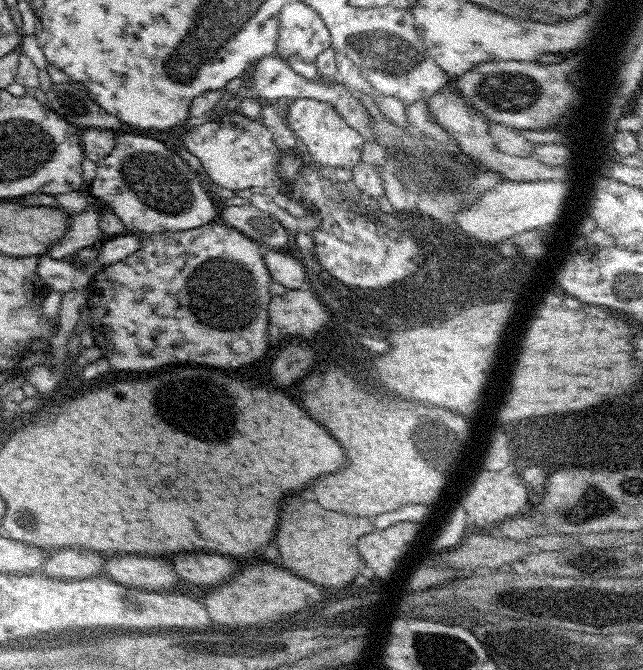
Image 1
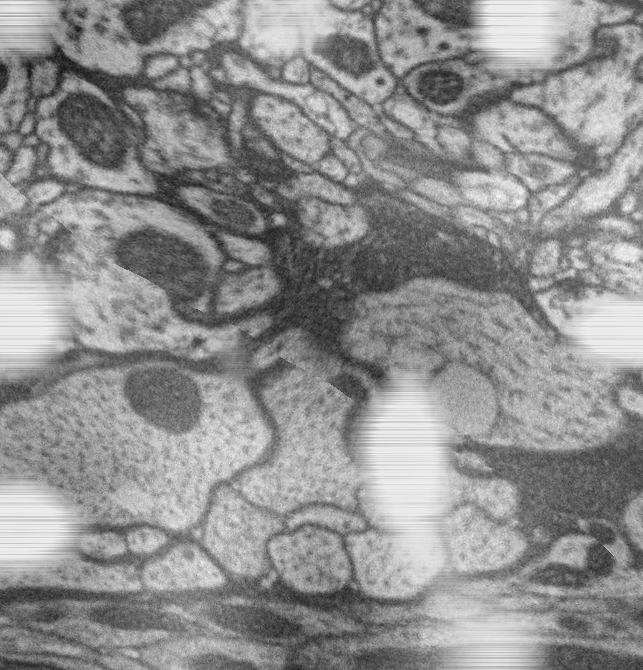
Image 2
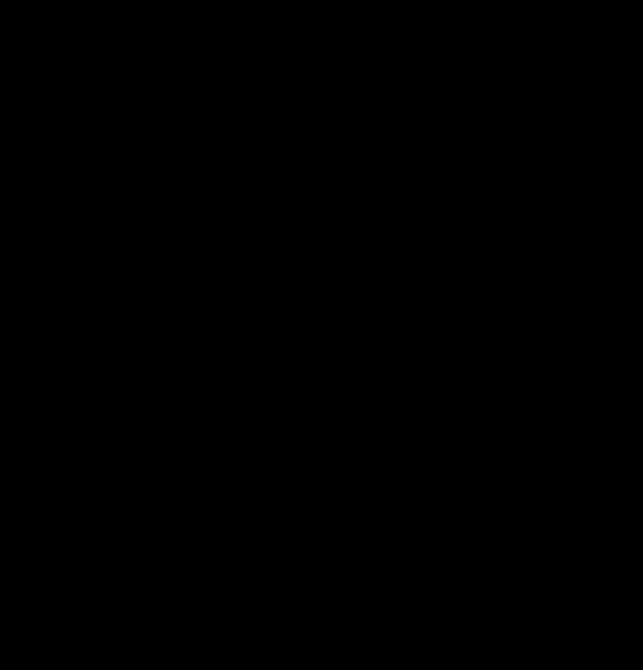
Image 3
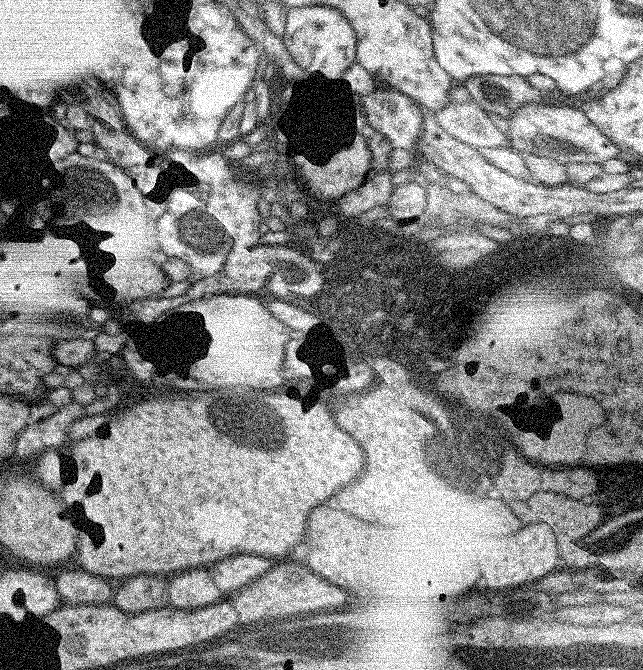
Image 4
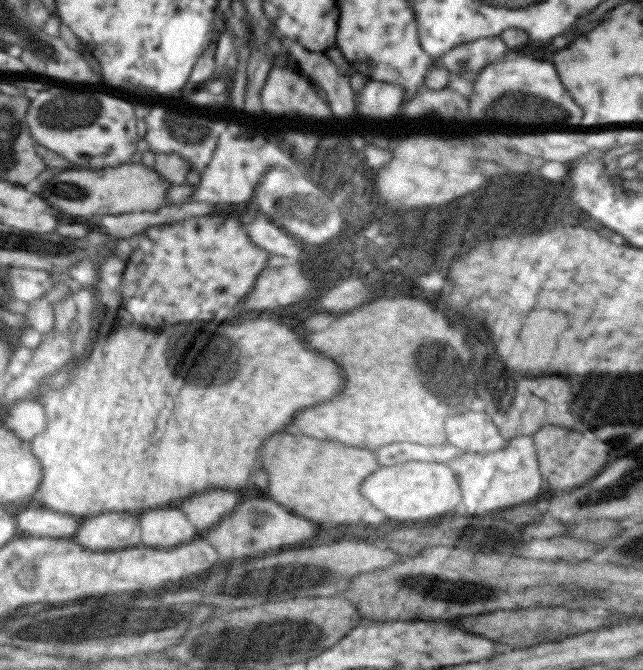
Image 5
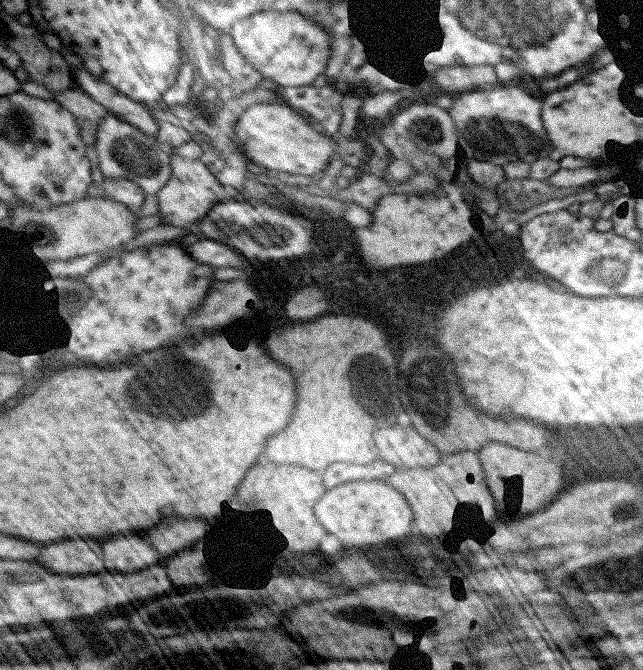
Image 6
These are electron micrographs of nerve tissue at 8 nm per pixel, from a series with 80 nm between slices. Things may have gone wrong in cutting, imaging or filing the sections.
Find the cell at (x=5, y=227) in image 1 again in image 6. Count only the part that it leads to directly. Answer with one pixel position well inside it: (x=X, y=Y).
(x=94, y=225)

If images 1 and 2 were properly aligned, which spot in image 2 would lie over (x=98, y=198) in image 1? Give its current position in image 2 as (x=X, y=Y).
(x=29, y=139)

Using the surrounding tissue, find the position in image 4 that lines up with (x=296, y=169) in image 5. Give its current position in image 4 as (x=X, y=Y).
(x=315, y=264)

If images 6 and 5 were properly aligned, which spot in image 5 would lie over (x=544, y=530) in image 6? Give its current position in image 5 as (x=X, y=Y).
(x=586, y=502)

